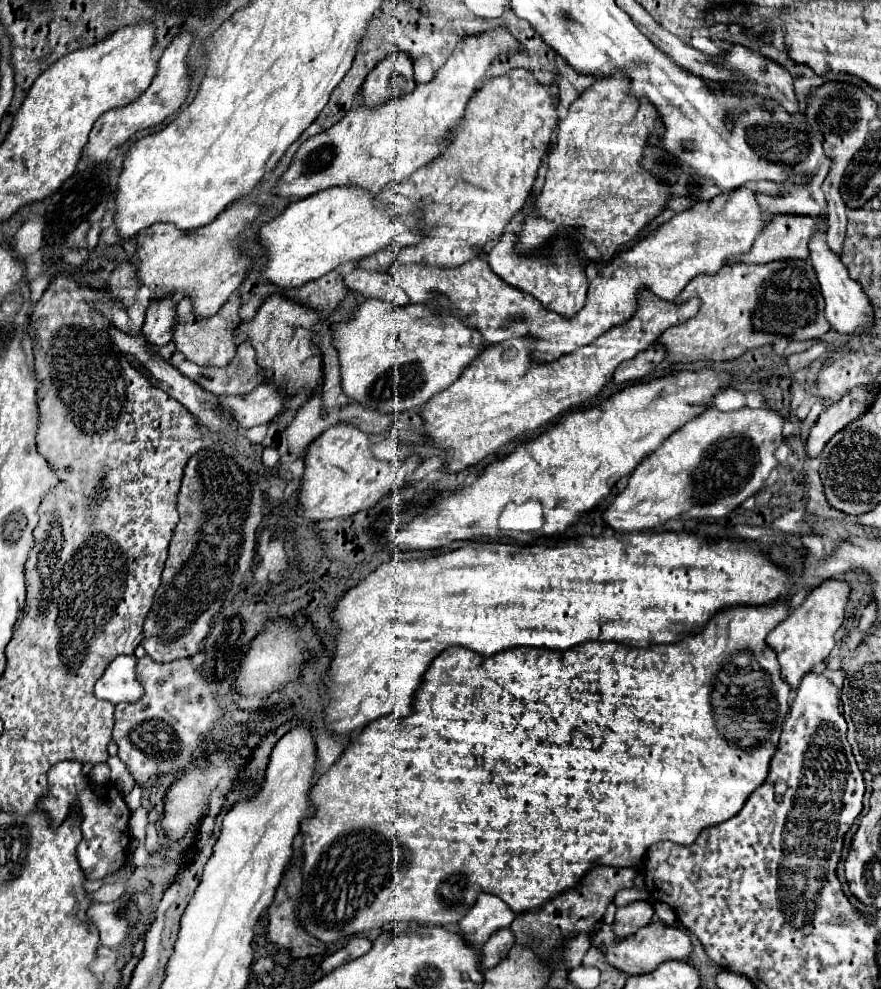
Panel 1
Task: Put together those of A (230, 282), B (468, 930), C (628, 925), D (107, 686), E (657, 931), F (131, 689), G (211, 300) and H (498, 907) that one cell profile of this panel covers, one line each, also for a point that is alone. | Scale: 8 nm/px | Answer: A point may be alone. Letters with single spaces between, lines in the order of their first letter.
A G
B H
C
D F
E

